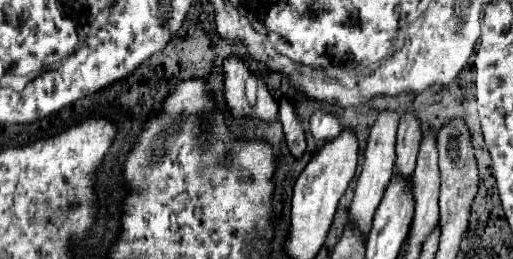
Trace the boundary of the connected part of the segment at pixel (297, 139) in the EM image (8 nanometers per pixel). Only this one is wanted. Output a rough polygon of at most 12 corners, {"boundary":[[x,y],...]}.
{"boundary":[[280,102],[278,118],[290,154],[296,160],[306,150],[306,140],[294,106]]}

